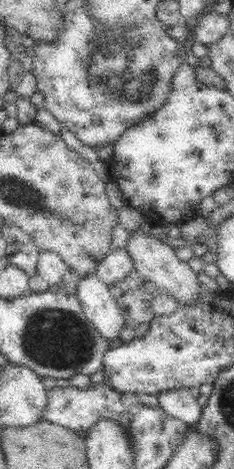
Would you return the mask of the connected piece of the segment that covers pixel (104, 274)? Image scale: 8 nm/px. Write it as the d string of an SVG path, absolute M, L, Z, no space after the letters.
M127 246L109 249L98 265L95 275L106 285L124 279L130 271L135 270L135 260Z

